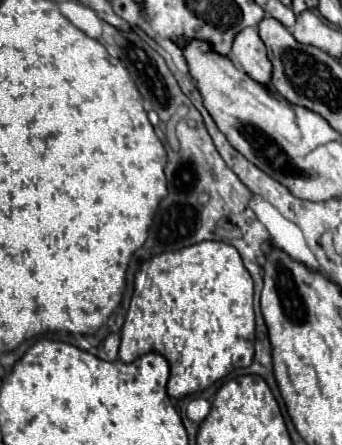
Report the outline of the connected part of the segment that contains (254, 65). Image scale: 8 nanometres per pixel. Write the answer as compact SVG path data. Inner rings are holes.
M246 27L244 31L240 31L240 35L236 35L230 55L252 79L268 85L272 65L266 57L266 47L256 27Z

